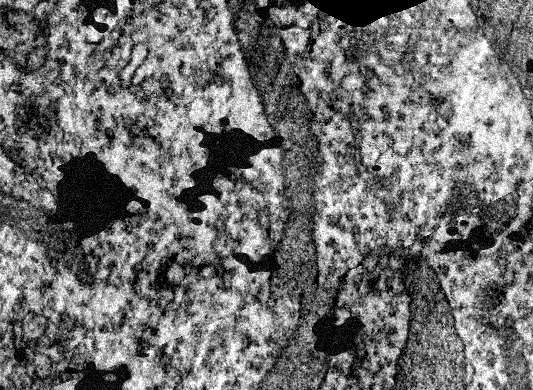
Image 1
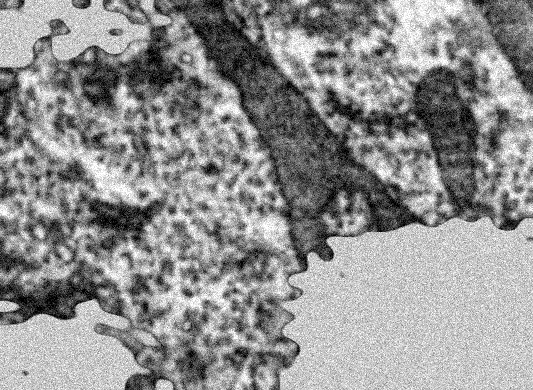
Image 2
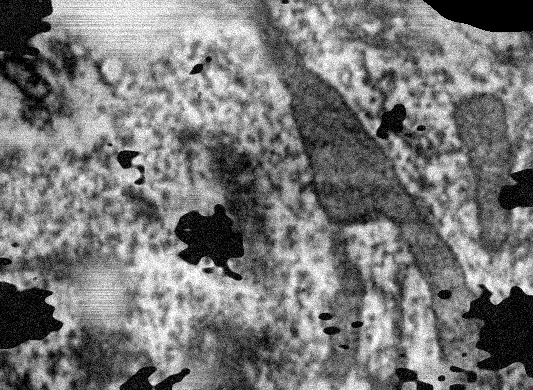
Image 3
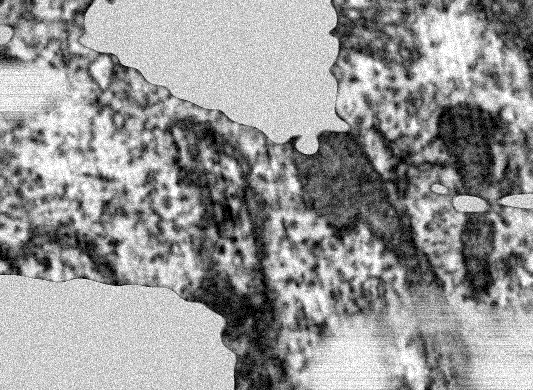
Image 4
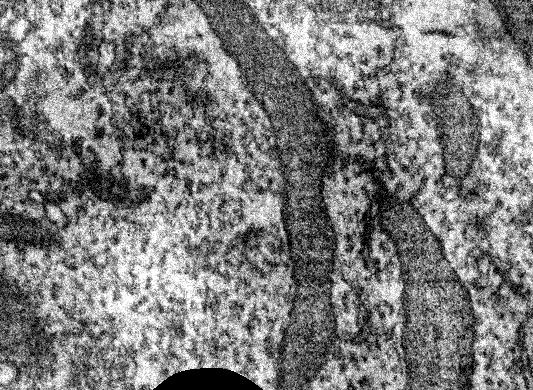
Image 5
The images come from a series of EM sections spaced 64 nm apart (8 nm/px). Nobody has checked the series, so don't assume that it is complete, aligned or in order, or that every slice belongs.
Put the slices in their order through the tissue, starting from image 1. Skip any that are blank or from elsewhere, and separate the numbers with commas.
1, 5, 2, 3, 4

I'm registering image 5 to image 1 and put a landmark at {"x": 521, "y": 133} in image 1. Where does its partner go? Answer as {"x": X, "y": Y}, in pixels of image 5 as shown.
{"x": 499, "y": 39}

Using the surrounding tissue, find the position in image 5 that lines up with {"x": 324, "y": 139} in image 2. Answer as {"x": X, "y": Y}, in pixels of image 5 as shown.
{"x": 325, "y": 121}

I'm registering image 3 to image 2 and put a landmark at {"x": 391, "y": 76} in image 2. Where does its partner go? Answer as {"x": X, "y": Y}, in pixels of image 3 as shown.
{"x": 439, "y": 101}

